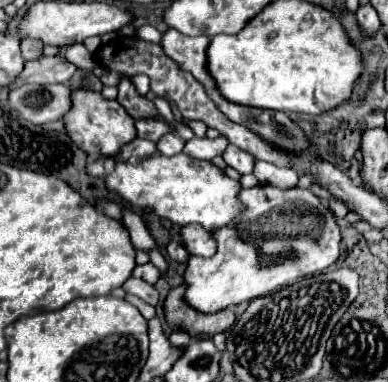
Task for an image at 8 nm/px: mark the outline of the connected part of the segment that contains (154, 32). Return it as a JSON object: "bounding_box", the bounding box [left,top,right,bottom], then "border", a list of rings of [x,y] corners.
{"bounding_box":[137,26,161,44],"border":[[[141,26],[141,28],[137,30],[137,36],[139,36],[141,40],[149,40],[149,42],[161,44],[161,32],[159,32],[157,28],[153,28],[153,26]]]}

